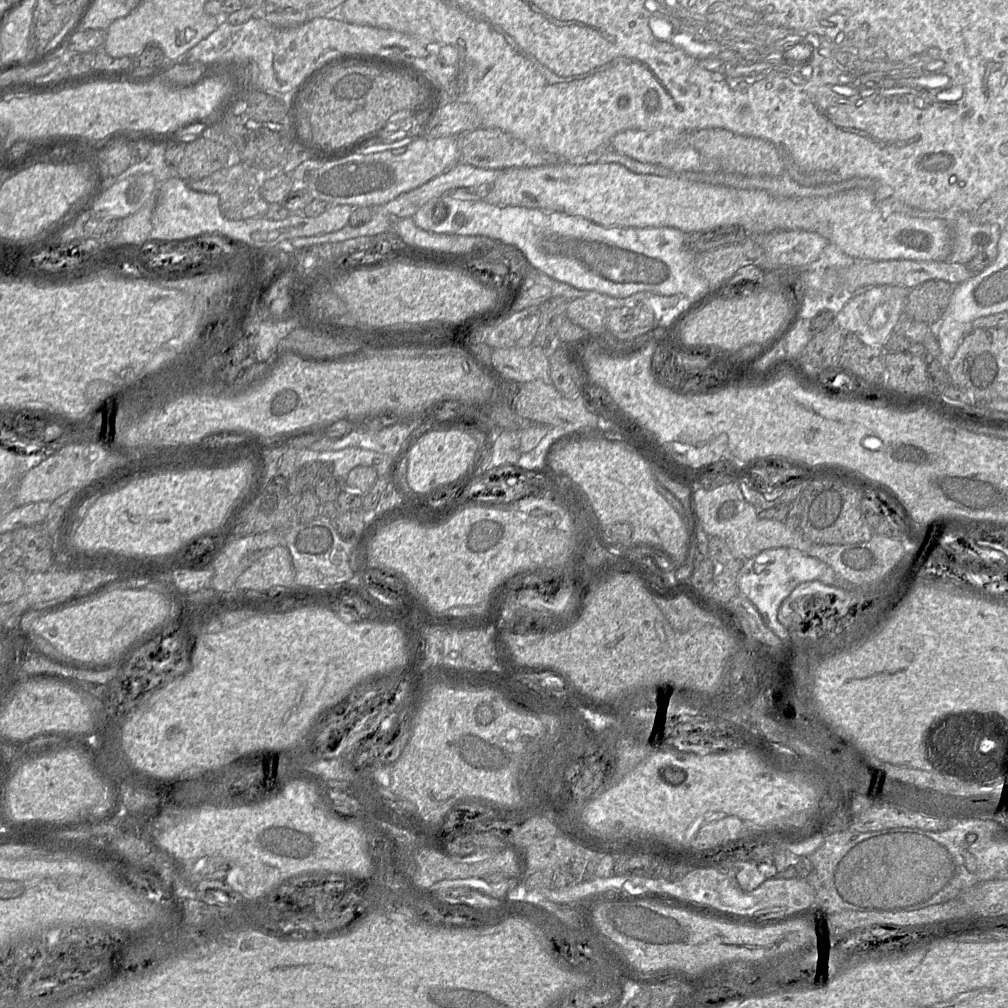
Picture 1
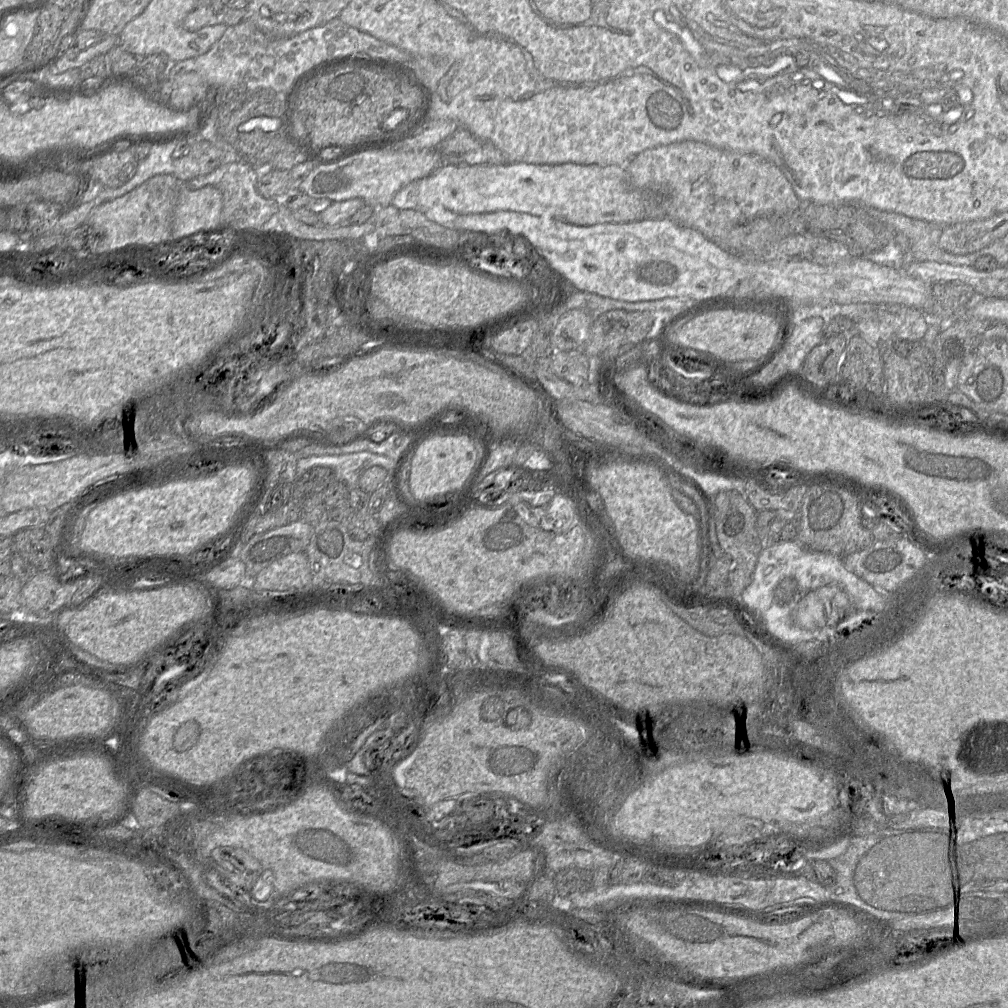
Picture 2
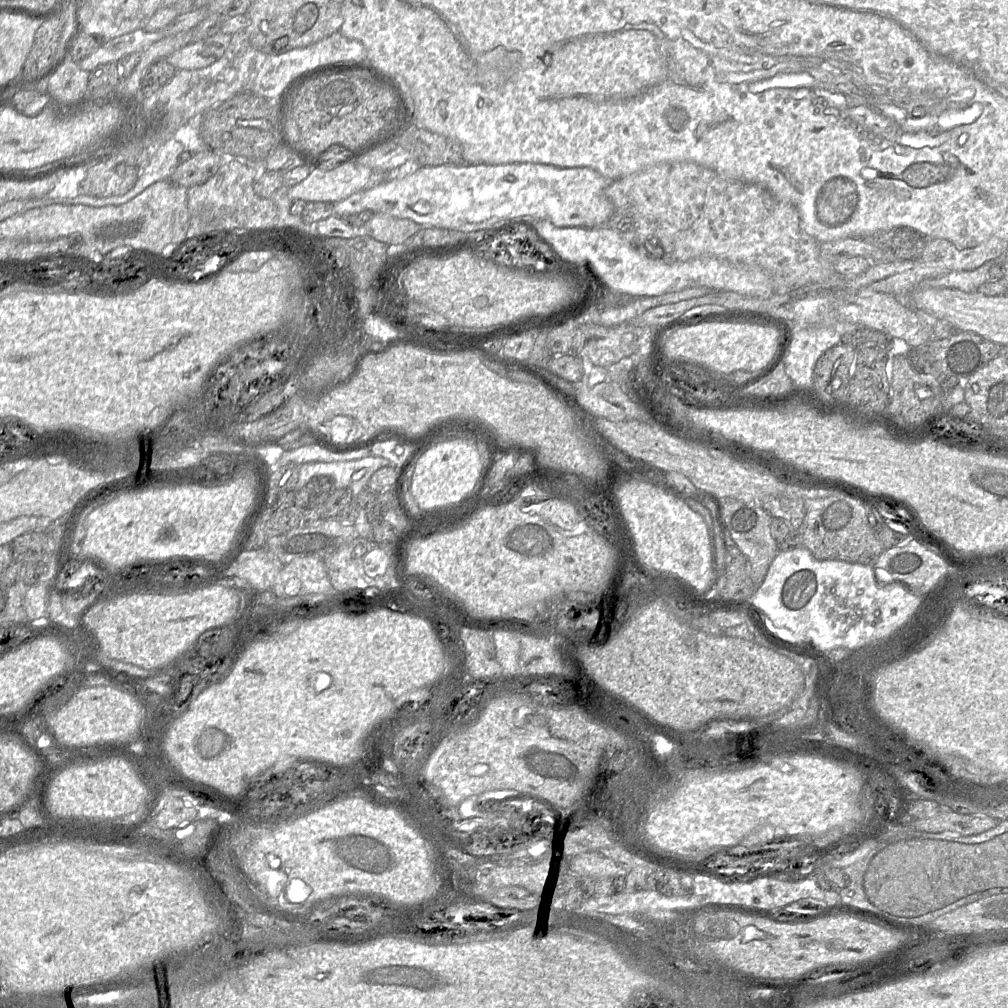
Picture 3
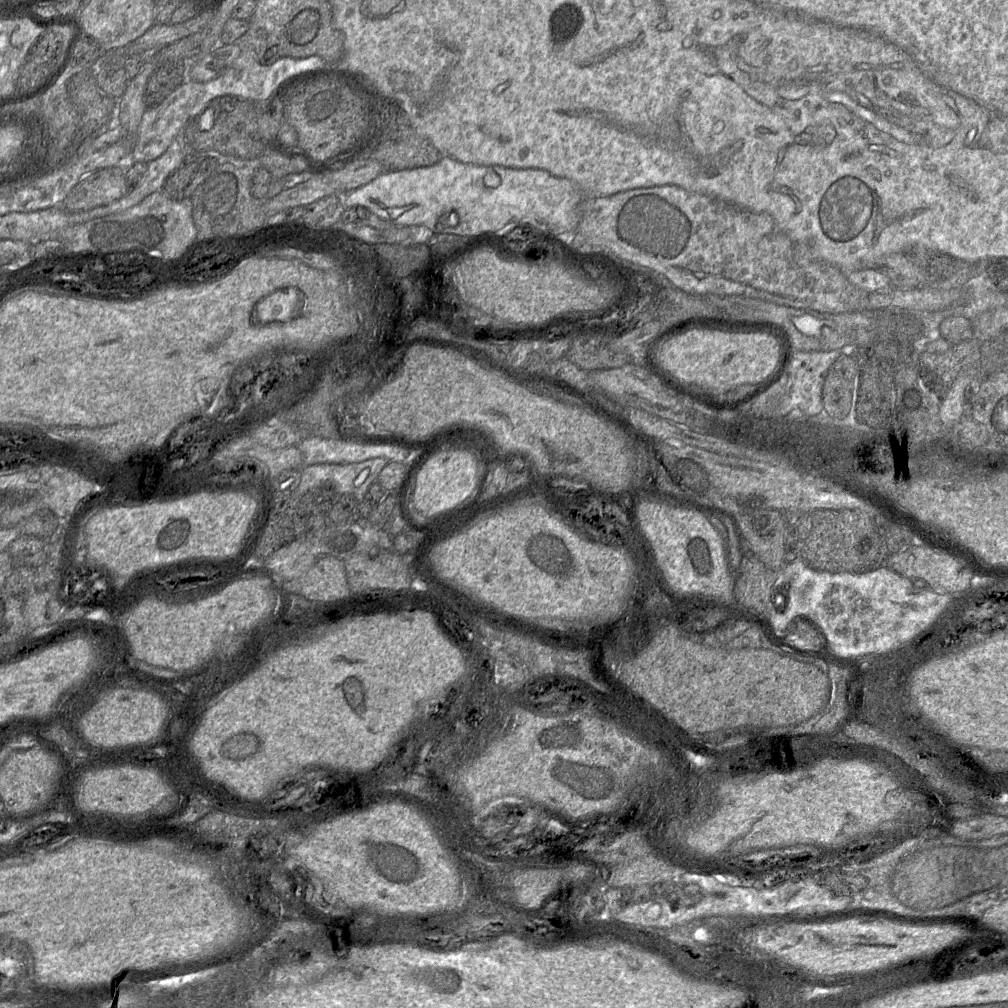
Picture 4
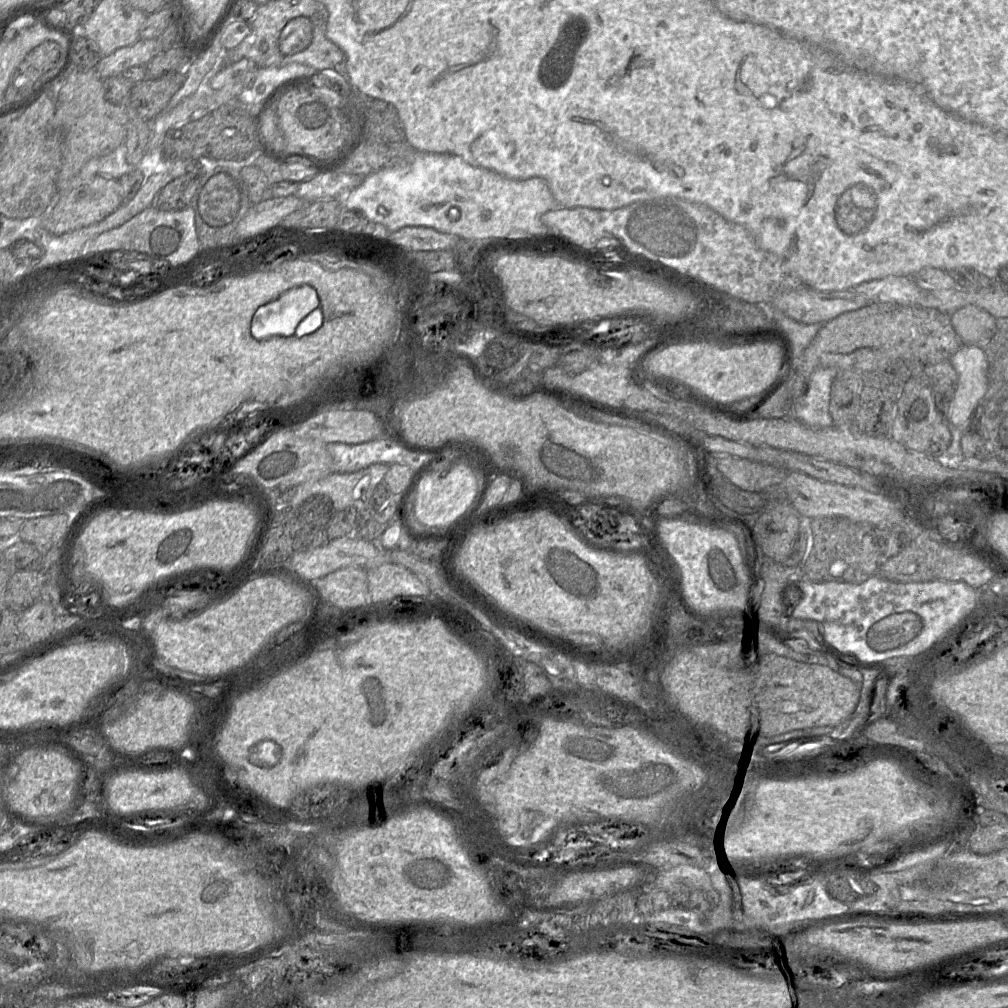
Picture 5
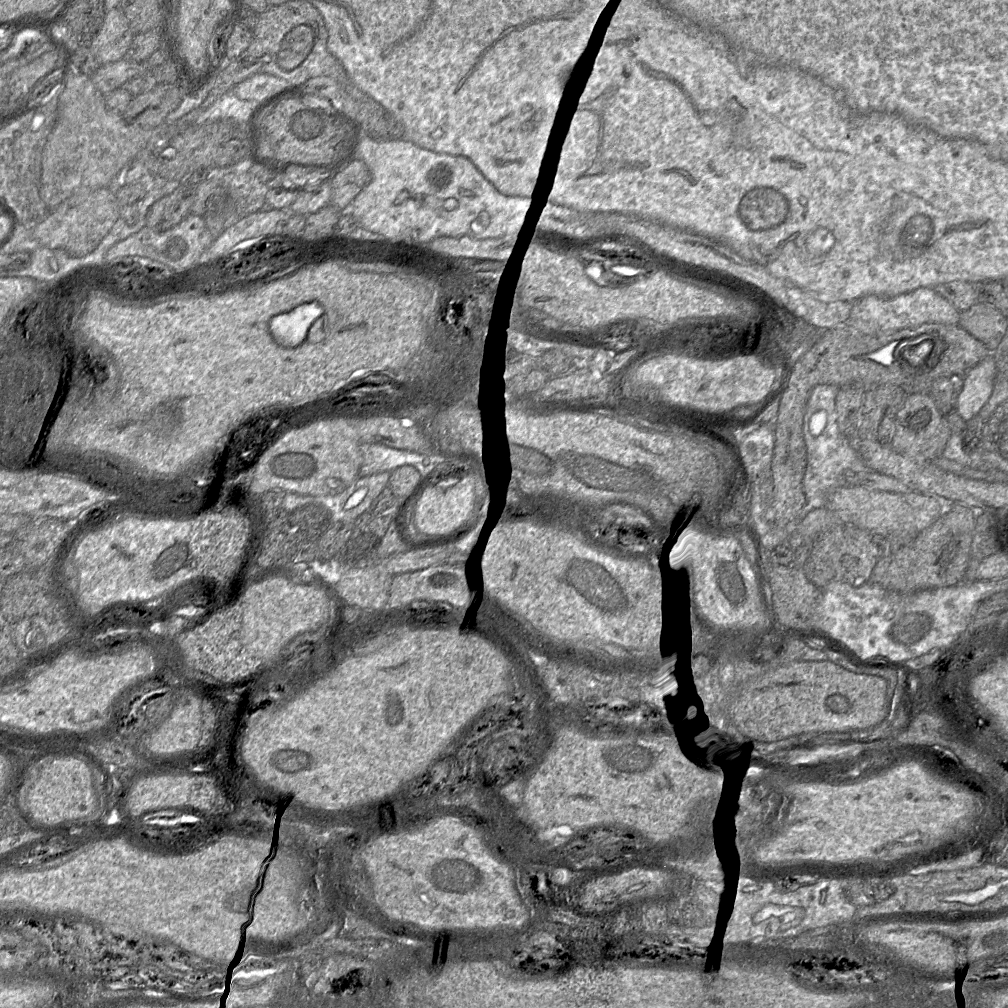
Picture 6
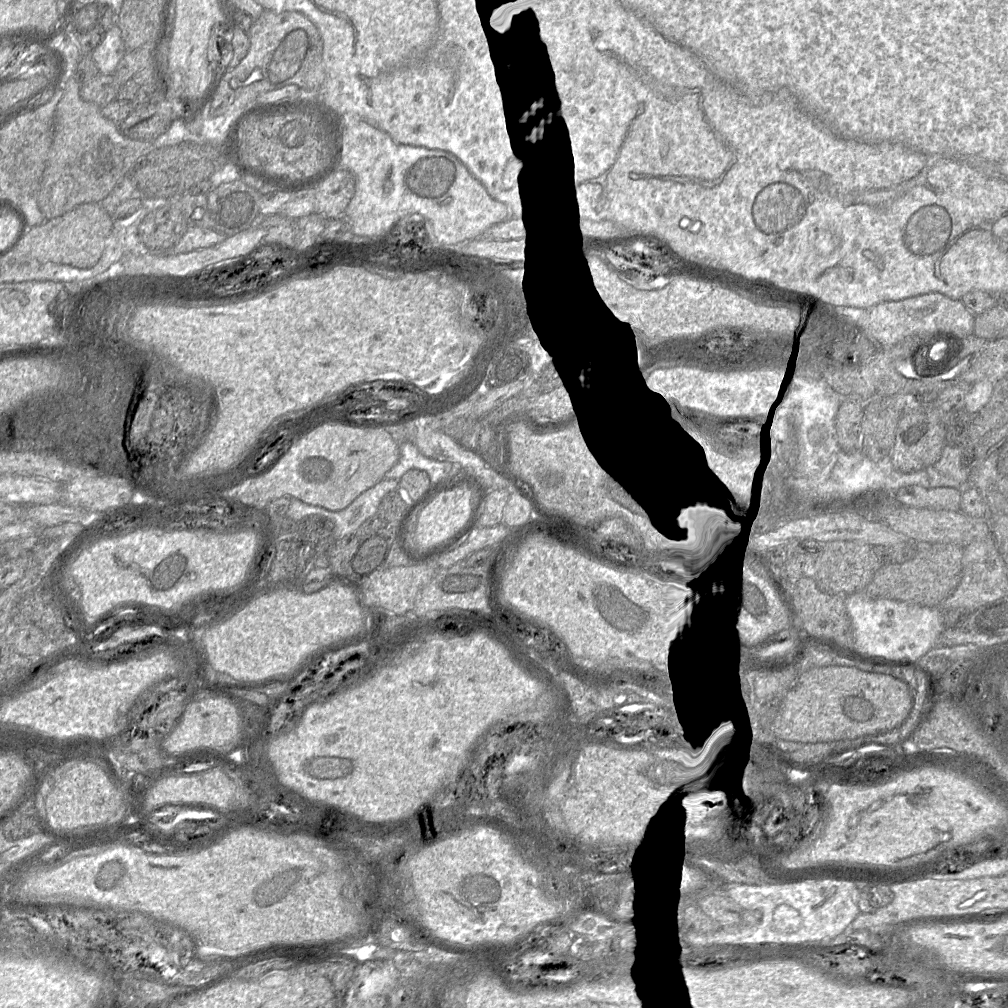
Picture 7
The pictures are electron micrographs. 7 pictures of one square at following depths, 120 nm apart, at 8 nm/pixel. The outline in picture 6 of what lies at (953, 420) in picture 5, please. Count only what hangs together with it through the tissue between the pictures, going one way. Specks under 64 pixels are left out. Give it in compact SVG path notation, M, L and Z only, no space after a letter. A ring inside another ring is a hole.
M990 355L963 376L963 388L956 402L956 410L966 422L977 416L988 402L993 392L996 374L997 367L993 355Z

